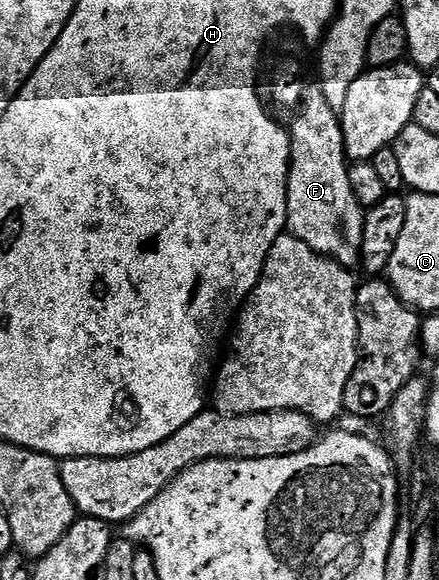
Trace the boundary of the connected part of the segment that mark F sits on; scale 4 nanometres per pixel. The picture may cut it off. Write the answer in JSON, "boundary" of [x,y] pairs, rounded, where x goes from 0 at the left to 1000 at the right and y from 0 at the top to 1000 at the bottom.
{"boundary":[[[727,153],[697,155],[690,176],[674,193],[677,207],[663,217],[658,241],[658,317],[654,319],[654,398],[681,416],[690,416],[718,436],[743,440],[747,447],[797,464],[822,452],[827,422],[827,388],[831,364],[820,347],[800,333],[795,310],[797,283],[786,272],[786,245],[777,228],[772,193],[745,181],[745,167]]]}

